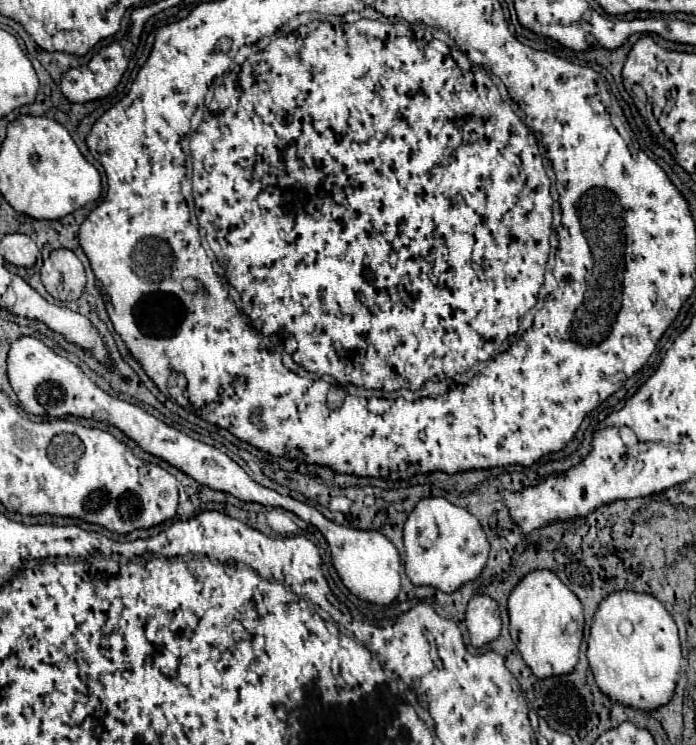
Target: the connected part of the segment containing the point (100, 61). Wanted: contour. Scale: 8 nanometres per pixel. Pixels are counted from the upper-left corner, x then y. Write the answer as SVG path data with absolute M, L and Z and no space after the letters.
M110 43L108 47L100 49L88 65L66 71L62 75L60 89L72 103L94 101L110 95L118 87L126 67L128 63L122 45Z

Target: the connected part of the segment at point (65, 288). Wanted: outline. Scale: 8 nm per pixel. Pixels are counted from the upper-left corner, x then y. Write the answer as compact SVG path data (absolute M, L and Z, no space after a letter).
M54 249L44 261L44 287L60 301L76 301L84 293L86 275L70 249Z

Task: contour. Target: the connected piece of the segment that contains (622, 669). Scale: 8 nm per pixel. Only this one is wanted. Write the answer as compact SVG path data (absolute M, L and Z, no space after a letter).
M624 589L600 601L590 627L588 663L604 695L642 711L660 707L674 695L680 661L678 627L656 597Z

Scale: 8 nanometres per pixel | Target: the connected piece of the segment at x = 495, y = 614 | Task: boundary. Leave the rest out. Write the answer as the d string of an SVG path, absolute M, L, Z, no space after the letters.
M474 595L470 599L464 621L474 647L482 647L500 635L500 609L488 595Z

